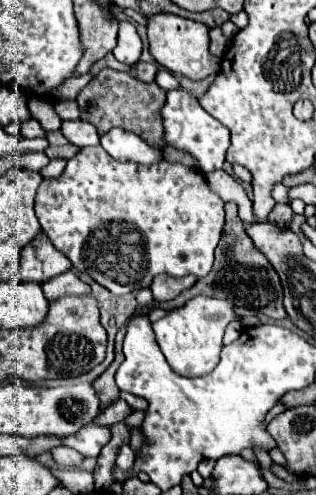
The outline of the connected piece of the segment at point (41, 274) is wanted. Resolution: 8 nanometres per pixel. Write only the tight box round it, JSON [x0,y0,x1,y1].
[17,237,69,283]

